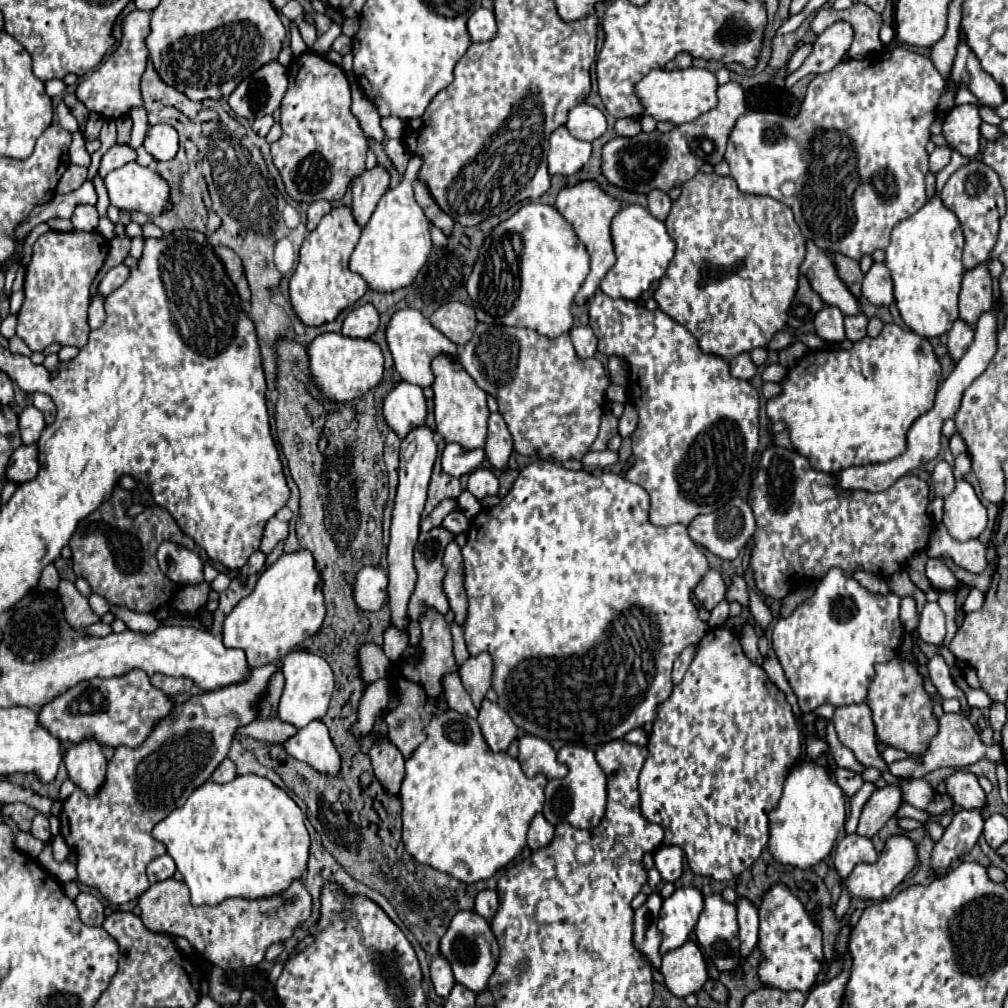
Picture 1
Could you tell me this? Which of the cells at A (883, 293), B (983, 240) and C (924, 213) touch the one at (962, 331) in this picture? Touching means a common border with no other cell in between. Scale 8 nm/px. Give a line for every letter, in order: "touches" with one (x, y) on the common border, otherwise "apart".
A: apart
B: apart
C: touches (952, 325)

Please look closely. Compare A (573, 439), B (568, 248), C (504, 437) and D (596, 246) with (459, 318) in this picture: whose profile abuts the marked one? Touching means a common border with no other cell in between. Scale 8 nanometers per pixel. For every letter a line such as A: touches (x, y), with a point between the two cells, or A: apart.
A: touches (471, 336)
B: touches (474, 311)
C: apart
D: apart

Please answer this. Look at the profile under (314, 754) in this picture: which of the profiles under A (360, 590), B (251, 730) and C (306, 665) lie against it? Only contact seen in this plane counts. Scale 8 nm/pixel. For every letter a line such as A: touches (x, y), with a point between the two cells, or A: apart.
A: apart
B: touches (290, 735)
C: touches (309, 722)

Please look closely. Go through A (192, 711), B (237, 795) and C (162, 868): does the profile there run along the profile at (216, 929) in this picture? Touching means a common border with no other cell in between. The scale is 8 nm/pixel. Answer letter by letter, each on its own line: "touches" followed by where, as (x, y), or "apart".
A: touches (144, 891)
B: touches (235, 896)
C: touches (161, 880)

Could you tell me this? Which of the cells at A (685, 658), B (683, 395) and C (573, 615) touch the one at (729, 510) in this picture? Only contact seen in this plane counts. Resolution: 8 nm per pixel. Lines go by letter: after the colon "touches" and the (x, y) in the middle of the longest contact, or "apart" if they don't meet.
A: apart
B: touches (716, 509)
C: touches (689, 536)

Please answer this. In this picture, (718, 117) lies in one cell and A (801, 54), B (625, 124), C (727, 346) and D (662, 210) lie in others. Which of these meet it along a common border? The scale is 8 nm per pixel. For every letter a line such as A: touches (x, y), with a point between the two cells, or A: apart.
A: apart
B: touches (630, 136)
C: touches (689, 178)
D: touches (657, 188)

